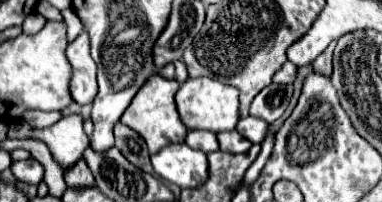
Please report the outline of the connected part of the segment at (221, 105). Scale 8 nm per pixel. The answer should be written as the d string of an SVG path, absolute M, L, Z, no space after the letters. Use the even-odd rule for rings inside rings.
M198 77L198 79L186 79L178 93L176 93L176 107L180 113L182 123L188 129L206 129L212 133L222 133L222 131L234 131L238 121L240 121L240 101L238 101L240 91L234 89L232 85L220 83L210 77Z

